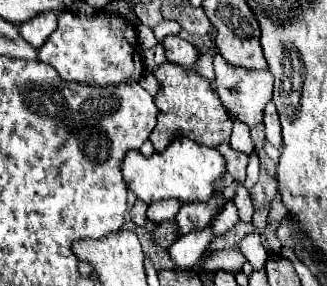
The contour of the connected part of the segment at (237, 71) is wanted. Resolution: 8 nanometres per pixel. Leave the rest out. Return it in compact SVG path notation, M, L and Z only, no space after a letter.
M214 30L208 32L208 38L212 42L212 48L214 48L214 72L216 72L216 92L222 100L222 104L228 108L228 114L232 118L238 118L242 120L244 124L248 126L256 126L262 122L262 112L264 112L264 106L272 100L272 84L274 84L274 78L268 70L264 72L256 72L256 70L244 70L244 68L236 68L232 64L228 64L222 54L218 52L216 44L214 44Z

